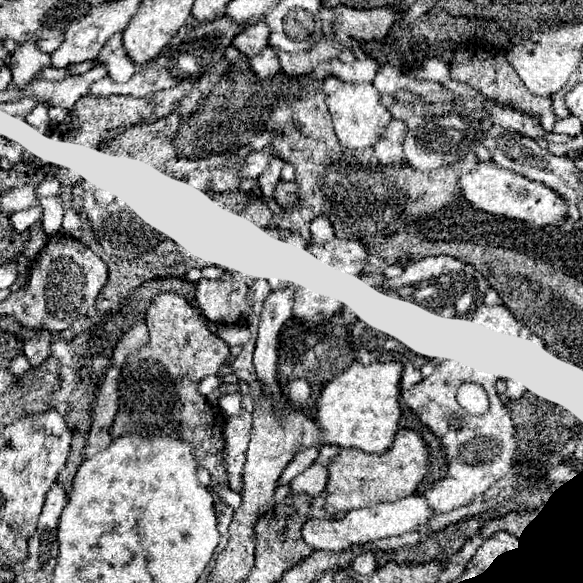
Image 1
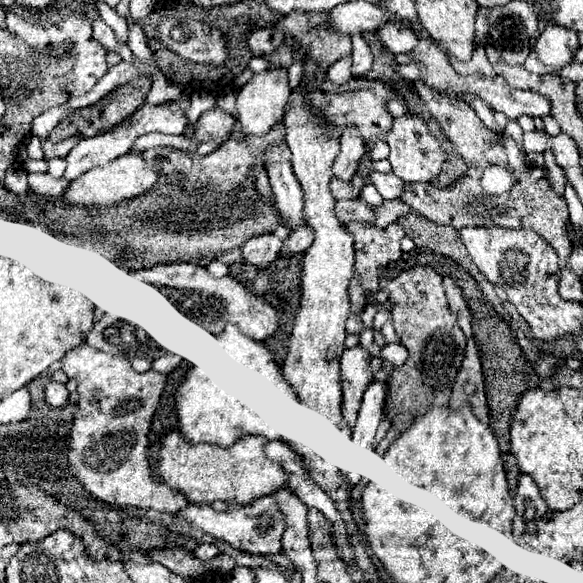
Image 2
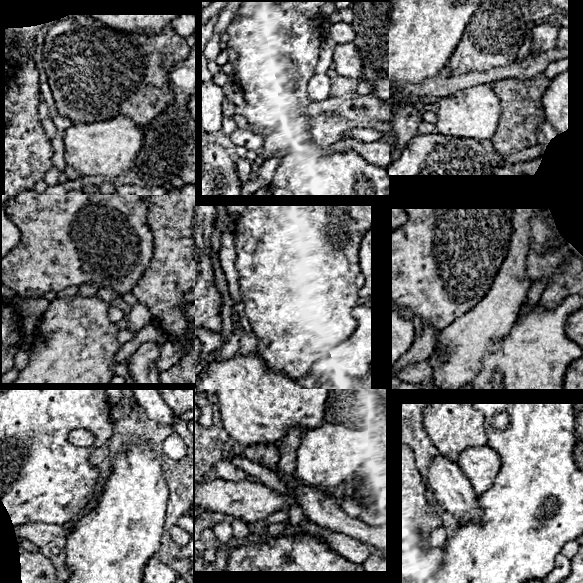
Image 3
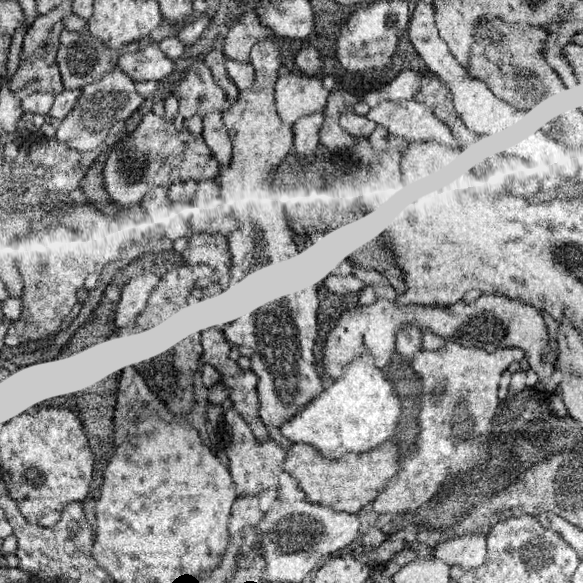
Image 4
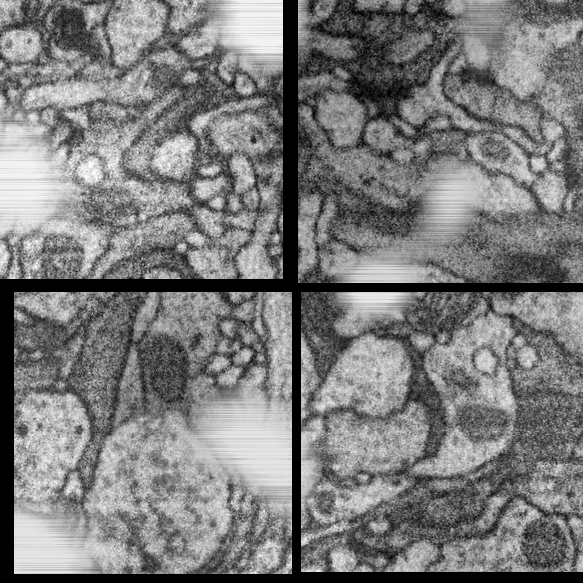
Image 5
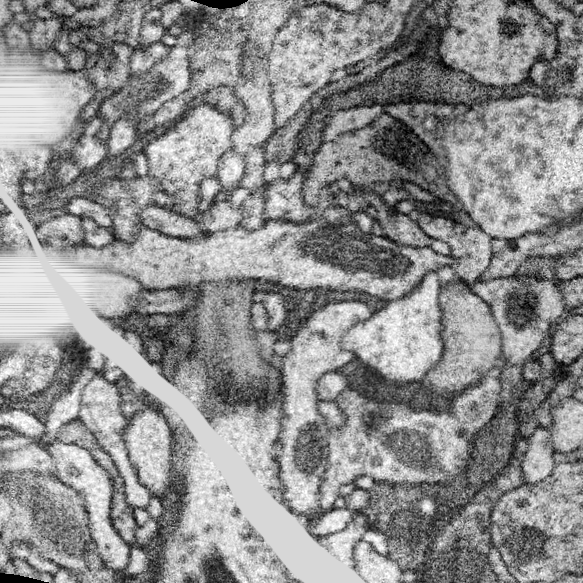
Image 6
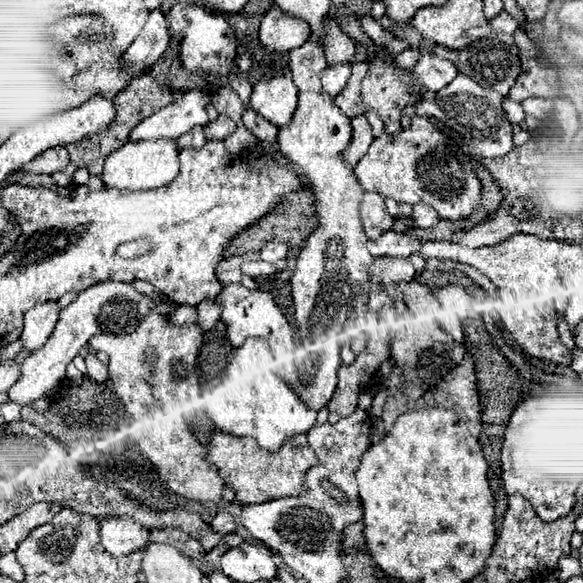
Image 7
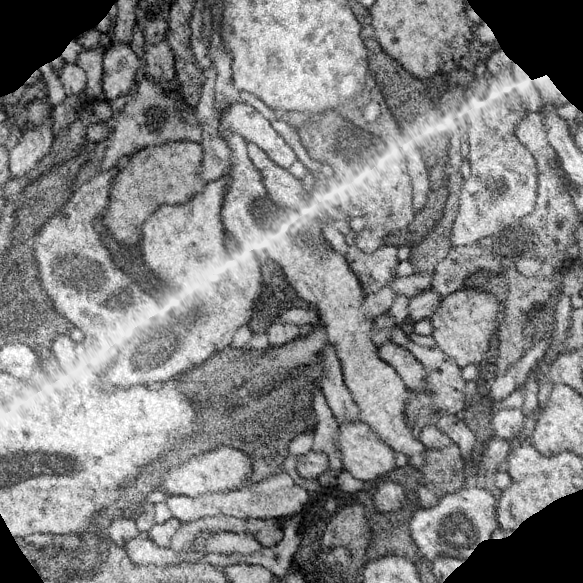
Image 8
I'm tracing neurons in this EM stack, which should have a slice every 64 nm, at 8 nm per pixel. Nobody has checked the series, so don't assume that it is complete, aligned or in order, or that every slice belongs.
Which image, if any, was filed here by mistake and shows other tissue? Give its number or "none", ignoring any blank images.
3

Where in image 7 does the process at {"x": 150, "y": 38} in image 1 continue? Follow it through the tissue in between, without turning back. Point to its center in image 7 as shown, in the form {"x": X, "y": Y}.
{"x": 458, "y": 22}

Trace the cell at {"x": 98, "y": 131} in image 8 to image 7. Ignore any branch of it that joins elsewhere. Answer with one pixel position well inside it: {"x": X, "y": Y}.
{"x": 223, "y": 523}

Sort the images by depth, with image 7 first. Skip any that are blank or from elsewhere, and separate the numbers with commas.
7, 4, 6, 8, 2, 5, 1

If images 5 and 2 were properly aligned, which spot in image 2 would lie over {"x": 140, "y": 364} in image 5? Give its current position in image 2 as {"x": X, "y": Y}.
{"x": 462, "y": 360}

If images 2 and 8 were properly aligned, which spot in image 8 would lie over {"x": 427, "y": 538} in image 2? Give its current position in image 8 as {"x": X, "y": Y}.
{"x": 272, "y": 17}

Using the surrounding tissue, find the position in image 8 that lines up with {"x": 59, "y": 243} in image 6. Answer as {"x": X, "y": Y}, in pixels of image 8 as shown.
{"x": 442, "y": 477}

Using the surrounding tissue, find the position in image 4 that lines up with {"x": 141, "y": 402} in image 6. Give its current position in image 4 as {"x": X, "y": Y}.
{"x": 397, "y": 158}

